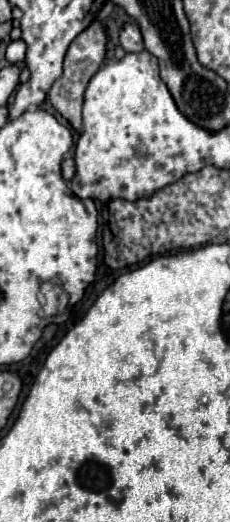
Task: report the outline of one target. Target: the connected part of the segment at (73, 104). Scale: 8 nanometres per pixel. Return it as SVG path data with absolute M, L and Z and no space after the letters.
M94 20L84 32L80 32L72 40L72 46L68 48L66 58L64 58L64 72L52 84L52 88L48 92L48 98L50 98L52 106L70 122L76 132L80 132L80 128L82 128L80 110L82 110L84 90L86 90L90 78L98 72L98 68L100 68L100 64L104 60L104 54L106 54L106 32L104 32L104 26L98 20Z

